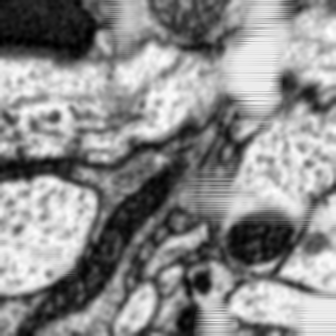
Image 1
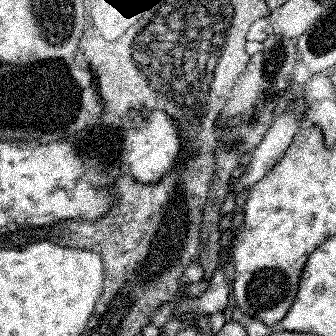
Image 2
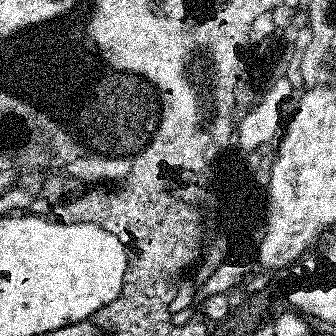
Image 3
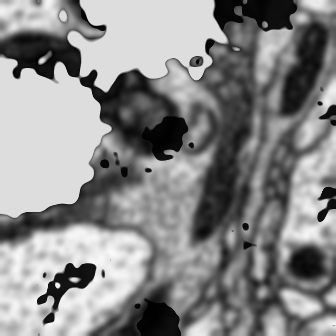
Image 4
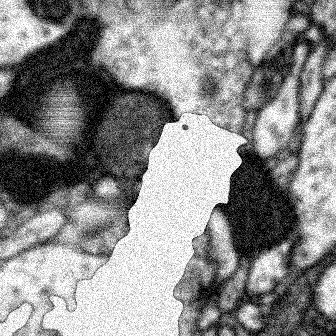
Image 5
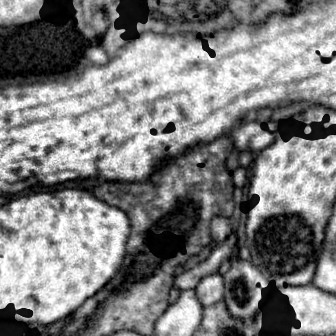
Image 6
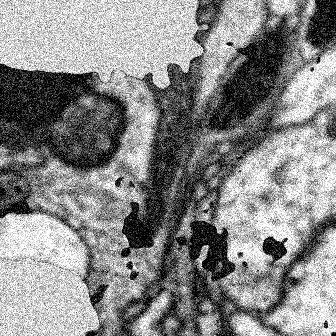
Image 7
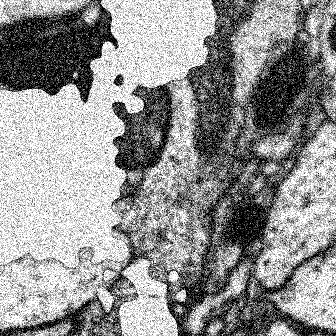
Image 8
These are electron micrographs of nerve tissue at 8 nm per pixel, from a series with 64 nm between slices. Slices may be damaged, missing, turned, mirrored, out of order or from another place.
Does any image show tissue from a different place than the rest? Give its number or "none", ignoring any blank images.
none

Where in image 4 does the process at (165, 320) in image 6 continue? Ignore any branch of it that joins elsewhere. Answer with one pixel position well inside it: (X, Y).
(205, 334)

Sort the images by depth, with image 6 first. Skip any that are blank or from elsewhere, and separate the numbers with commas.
6, 1, 2, 4, 7, 8, 3, 5

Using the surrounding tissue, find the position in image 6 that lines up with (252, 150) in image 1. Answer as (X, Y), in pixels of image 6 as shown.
(273, 152)

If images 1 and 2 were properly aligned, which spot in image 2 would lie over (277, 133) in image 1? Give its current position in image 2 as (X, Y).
(279, 185)

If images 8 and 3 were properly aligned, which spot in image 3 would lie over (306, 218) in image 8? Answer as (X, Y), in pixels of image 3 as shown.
(301, 198)

